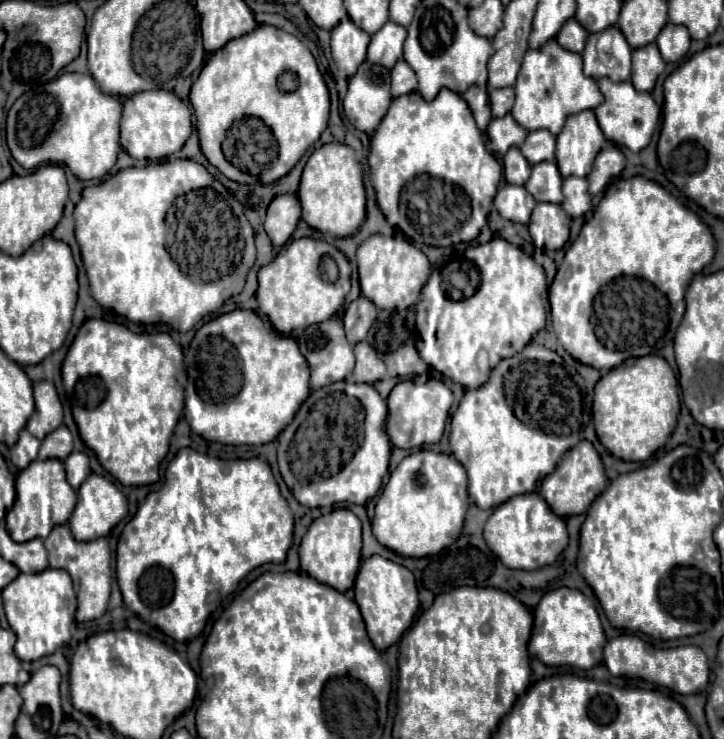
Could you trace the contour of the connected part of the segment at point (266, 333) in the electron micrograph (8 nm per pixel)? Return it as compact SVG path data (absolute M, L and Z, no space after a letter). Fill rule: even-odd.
M234 310L206 322L190 342L190 348L184 356L188 384L186 384L186 408L184 418L190 424L192 432L198 436L220 442L220 444L250 444L260 446L274 442L278 434L292 422L300 404L308 398L310 388L310 368L298 344L290 336L280 336L266 328L266 324L252 310Z

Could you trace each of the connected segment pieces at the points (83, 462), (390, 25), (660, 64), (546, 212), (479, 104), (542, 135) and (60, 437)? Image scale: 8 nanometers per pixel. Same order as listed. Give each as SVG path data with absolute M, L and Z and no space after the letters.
M72 452L70 458L66 458L64 462L66 466L66 474L68 474L68 482L74 490L78 490L78 486L86 480L86 476L90 474L90 466L88 466L88 456L84 452Z
M386 22L370 40L368 60L386 68L392 68L398 58L402 58L402 44L406 40L406 28L396 22Z
M650 44L632 52L632 84L638 92L650 92L664 72L666 62L660 56L658 46Z
M536 204L530 218L530 236L534 240L536 252L560 250L570 238L572 218L558 204Z
M470 86L470 90L466 94L462 94L462 98L466 100L470 112L474 114L474 120L478 124L478 128L484 132L488 122L492 120L492 112L490 112L490 100L488 100L488 92L484 88L478 86Z
M534 130L528 132L526 142L520 146L520 150L530 164L538 164L544 160L554 160L556 154L554 146L556 146L556 138L548 130Z
M60 426L58 430L54 430L54 434L48 434L42 440L40 446L40 460L48 460L48 458L56 458L56 460L64 460L74 448L74 438L70 430L66 426Z

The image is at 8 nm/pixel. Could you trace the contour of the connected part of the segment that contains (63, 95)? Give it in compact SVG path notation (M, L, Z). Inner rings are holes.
M64 72L48 82L48 112L46 90L24 92L12 104L6 122L6 142L12 158L26 170L34 170L42 162L52 162L68 166L80 180L102 178L116 164L120 150L120 118L120 98L102 94L90 74Z

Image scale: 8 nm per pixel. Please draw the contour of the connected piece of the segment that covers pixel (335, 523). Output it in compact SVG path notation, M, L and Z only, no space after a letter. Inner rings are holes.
M336 508L334 512L314 520L308 532L304 534L300 544L300 564L302 564L300 568L314 580L338 592L346 592L354 586L360 566L360 550L362 550L362 526L358 516L348 508Z

